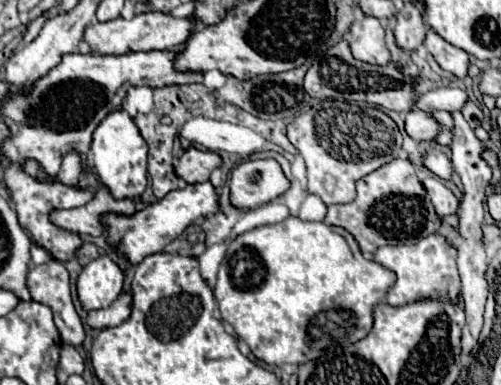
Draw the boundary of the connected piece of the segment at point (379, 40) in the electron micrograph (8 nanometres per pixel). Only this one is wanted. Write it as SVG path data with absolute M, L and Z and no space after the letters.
M364 17L350 29L350 49L354 59L372 65L388 65L390 53L384 43L384 27L376 17Z

